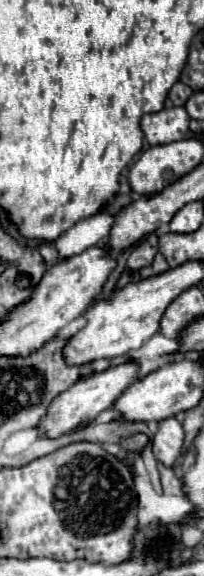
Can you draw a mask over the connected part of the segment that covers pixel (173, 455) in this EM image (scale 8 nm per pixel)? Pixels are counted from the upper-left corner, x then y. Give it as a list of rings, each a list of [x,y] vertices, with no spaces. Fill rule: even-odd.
[[[174,417],[164,419],[158,433],[152,437],[154,457],[172,469],[172,467],[176,467],[178,459],[182,457],[182,445],[184,445],[182,425]]]

